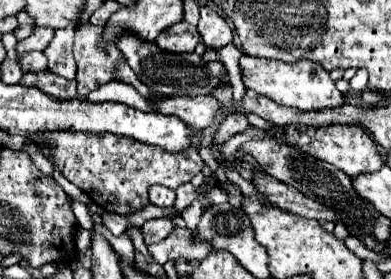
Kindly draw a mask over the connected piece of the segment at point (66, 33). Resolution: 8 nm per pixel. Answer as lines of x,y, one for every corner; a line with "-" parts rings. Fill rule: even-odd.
65,27
61,31
55,31
53,41
43,51
49,59
49,71
63,77
63,79
75,79
75,61
73,61
73,33
75,27

